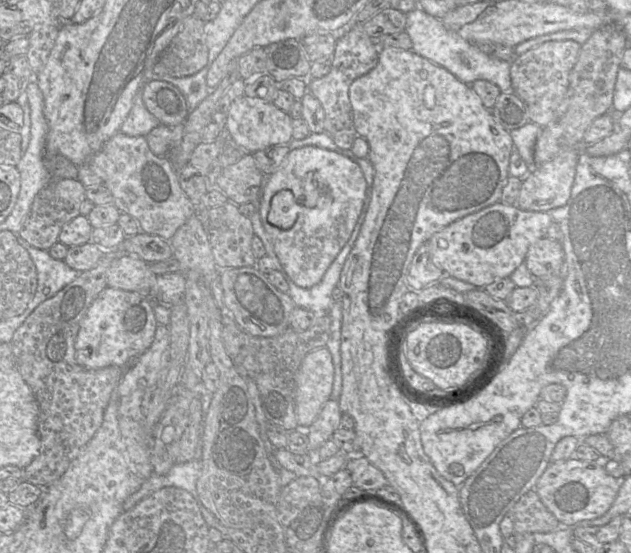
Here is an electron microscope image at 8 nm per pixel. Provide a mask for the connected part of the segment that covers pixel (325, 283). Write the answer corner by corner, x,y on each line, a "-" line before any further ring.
364,212
353,234
351,233
349,240
317,284
309,288
303,288
289,280
288,295
292,298
297,307
302,307
317,314
329,315
329,309
333,303
333,292
338,286
342,268
353,247
363,218

